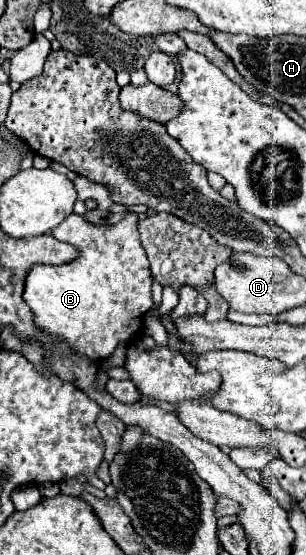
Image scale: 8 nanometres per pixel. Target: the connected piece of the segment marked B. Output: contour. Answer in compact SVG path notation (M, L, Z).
M72 214L68 216L68 220L64 220L64 224L60 224L60 228L54 228L50 234L56 236L58 240L78 246L80 256L70 264L62 266L40 264L32 268L26 276L24 300L34 314L34 326L56 340L64 340L72 352L82 354L92 362L108 358L118 348L118 344L128 344L134 338L142 336L144 330L142 316L152 308L152 274L148 256L140 246L136 224L138 218L134 214L128 214L124 220L112 226L94 226L92 222L86 222L82 216Z

